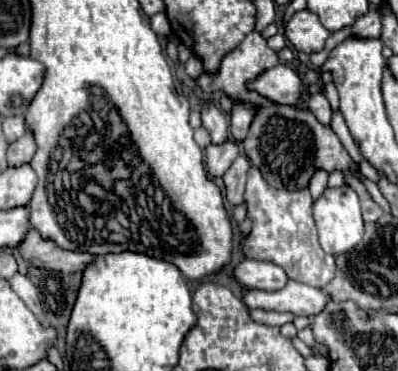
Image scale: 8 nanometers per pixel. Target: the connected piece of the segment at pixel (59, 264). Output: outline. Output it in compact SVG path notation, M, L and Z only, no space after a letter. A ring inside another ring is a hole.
M35 229L27 233L25 241L19 245L19 251L23 259L31 261L35 267L63 271L63 273L83 271L85 265L89 265L93 259L93 255L89 253L73 253L73 251L61 249L53 239L43 237Z

